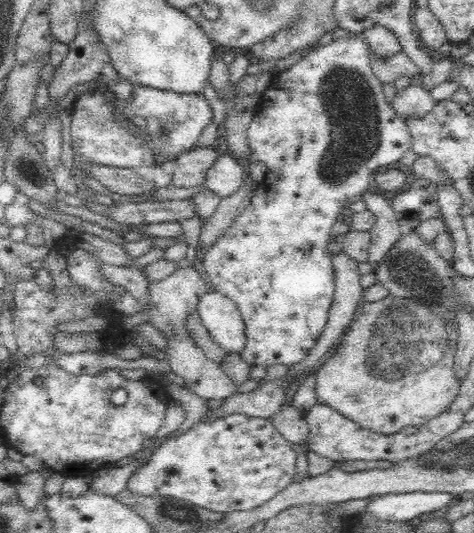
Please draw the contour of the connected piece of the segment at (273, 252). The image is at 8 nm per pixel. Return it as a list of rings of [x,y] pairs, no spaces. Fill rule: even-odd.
[[[347,36],[333,39],[330,43],[318,46],[307,53],[289,69],[272,78],[265,94],[257,102],[257,111],[253,113],[252,119],[247,129],[246,136],[249,141],[254,159],[263,162],[267,167],[267,175],[249,201],[249,206],[233,222],[232,226],[226,230],[225,234],[215,242],[215,244],[204,254],[202,261],[207,273],[207,278],[215,291],[221,292],[225,297],[233,300],[237,305],[241,318],[245,325],[245,346],[240,352],[240,357],[251,365],[273,366],[283,364],[289,368],[301,362],[305,356],[311,352],[315,342],[317,342],[324,331],[329,318],[329,311],[333,304],[334,294],[334,268],[327,244],[331,240],[333,225],[337,220],[345,216],[343,206],[345,202],[357,201],[369,188],[369,180],[373,174],[381,172],[387,166],[399,165],[405,158],[405,154],[413,151],[413,136],[409,132],[403,118],[399,117],[392,105],[385,101],[381,82],[376,77],[372,69],[371,50],[368,42],[360,36]]]

